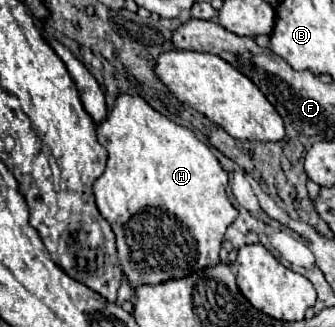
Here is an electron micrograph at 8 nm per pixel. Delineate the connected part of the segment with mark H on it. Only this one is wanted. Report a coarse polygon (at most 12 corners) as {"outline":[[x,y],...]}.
{"outline":[[119,95],[93,191],[131,285],[219,263],[237,209],[191,129]]}

